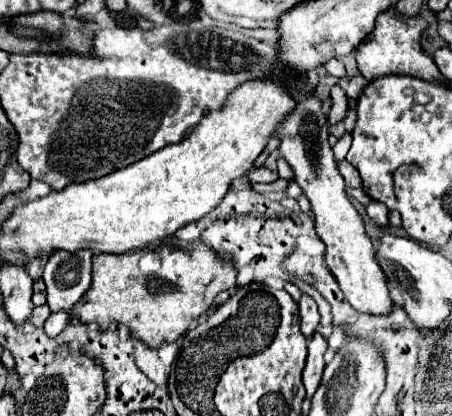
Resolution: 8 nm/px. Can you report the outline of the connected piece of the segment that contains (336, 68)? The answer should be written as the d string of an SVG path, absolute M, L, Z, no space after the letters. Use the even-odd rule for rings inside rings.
M329 59L329 63L323 63L323 67L325 67L325 71L329 73L329 75L333 75L333 77L345 77L345 67L343 67L343 63L339 61L339 59Z

